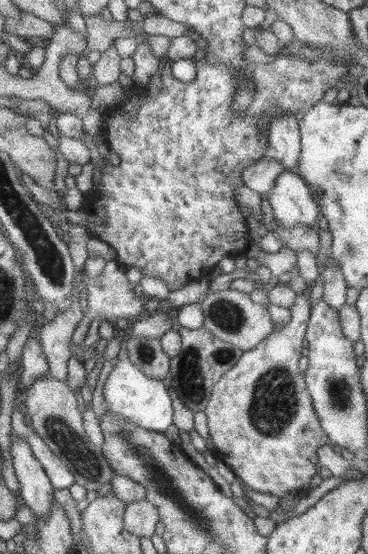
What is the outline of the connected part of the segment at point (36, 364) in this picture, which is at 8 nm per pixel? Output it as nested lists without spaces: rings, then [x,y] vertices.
[[[28,338],[24,344],[21,355],[22,369],[19,371],[18,378],[22,390],[29,387],[37,379],[49,374],[49,365],[41,348],[40,340]]]

